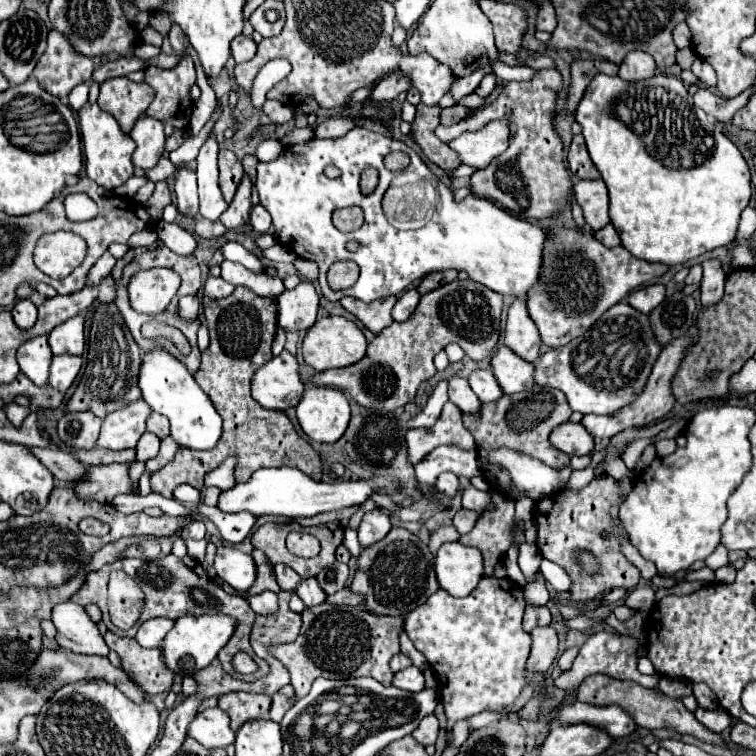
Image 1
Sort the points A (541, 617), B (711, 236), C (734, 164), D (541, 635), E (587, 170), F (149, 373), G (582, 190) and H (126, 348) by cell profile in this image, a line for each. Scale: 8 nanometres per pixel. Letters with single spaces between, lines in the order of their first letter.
A
B C
D
E
F
G
H

